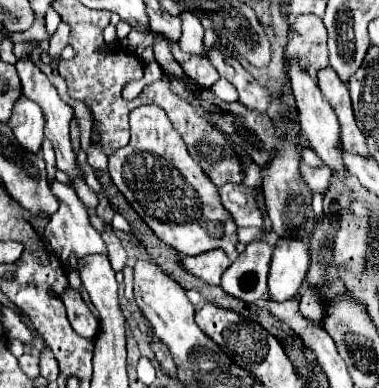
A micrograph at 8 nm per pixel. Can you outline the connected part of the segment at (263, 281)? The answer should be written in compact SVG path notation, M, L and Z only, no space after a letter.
M253 240L247 244L237 260L225 270L221 288L243 302L257 302L267 294L271 252L273 248L263 240Z

